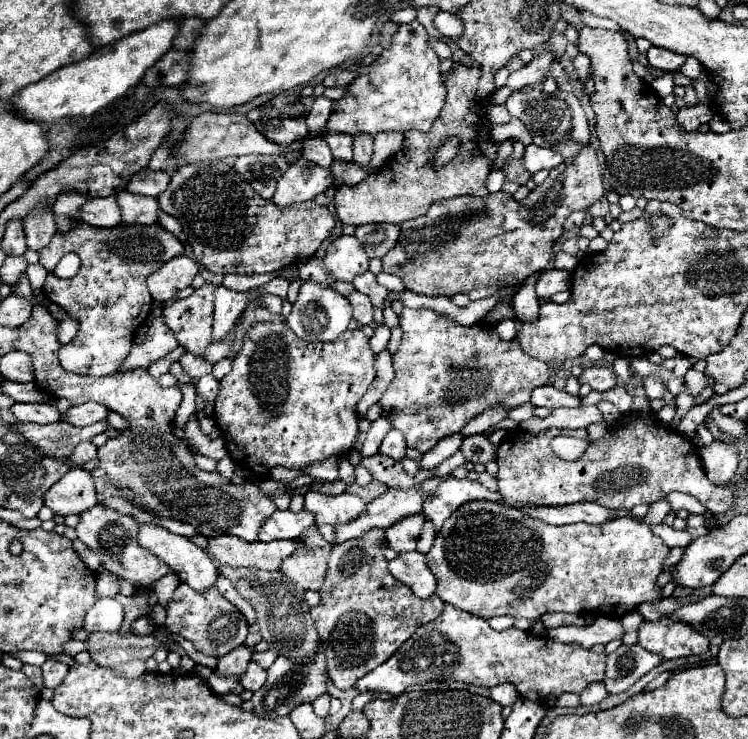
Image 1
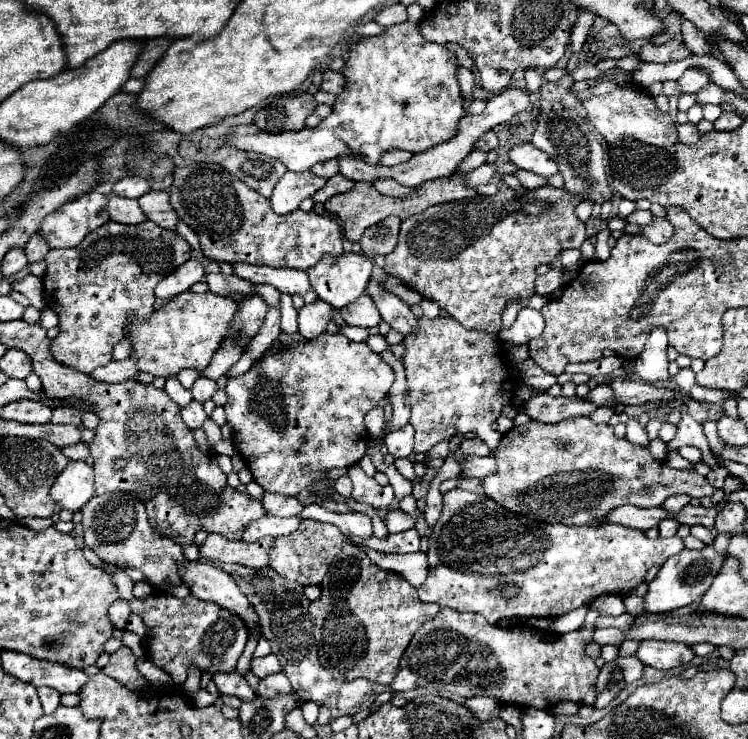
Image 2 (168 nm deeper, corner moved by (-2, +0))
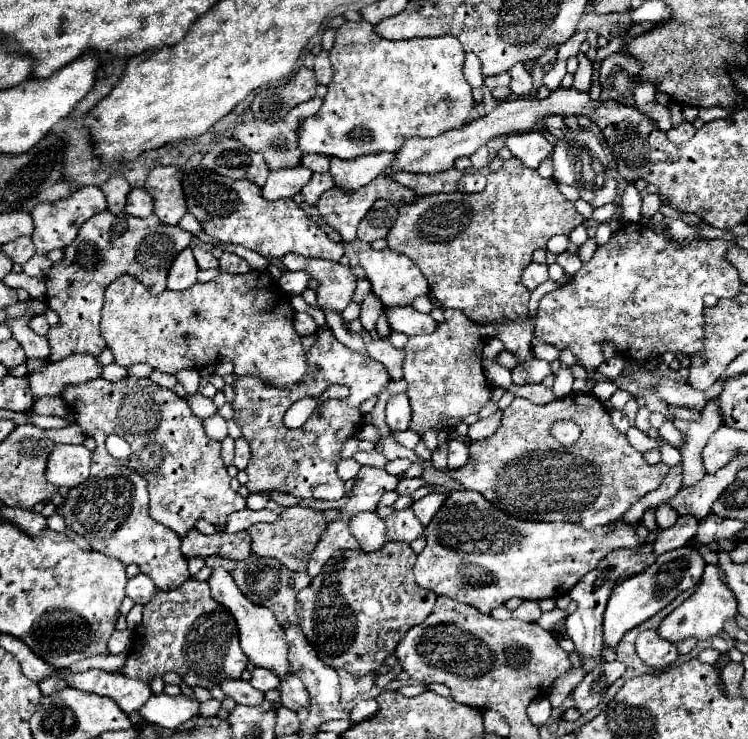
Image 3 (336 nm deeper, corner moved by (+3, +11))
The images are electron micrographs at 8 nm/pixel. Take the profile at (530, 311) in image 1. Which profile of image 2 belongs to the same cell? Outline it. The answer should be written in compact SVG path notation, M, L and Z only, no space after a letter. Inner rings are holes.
M526 307L518 313L518 319L510 329L504 329L498 333L498 339L502 347L514 347L514 345L528 343L530 339L538 337L542 331L544 331L542 313L532 307Z

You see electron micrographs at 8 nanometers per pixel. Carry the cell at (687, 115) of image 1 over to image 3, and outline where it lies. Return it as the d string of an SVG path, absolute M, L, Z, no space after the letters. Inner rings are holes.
M683 122L681 126L671 128L671 130L667 132L667 138L669 138L673 144L683 144L683 142L691 140L693 134L695 134L695 128L693 128L689 122Z

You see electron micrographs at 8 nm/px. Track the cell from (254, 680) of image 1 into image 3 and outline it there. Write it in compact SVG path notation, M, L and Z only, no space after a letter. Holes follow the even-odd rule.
M291 674L287 680L281 682L279 686L281 692L281 702L283 706L291 708L291 710L299 710L299 708L309 708L311 706L311 698L309 692L305 688L305 684L299 680L297 674Z

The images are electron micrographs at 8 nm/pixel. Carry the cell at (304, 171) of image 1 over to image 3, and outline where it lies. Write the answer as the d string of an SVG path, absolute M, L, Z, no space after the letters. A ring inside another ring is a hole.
M305 166L299 168L285 168L271 172L265 186L261 188L263 198L267 200L281 200L281 198L293 198L301 188L311 180L311 170Z

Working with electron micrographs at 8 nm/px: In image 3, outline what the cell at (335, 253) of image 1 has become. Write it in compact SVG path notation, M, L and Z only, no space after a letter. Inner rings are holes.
M287 254L281 260L289 270L305 270L311 272L311 278L319 282L317 288L317 306L321 310L343 312L351 302L355 290L355 276L351 268L345 268L337 262L327 260L309 260L299 254Z

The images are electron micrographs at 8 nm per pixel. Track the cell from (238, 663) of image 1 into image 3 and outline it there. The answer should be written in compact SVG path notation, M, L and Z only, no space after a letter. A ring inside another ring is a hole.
M223 680L221 682L221 690L233 698L237 704L245 704L245 706L255 706L255 704L261 704L265 700L263 692L255 690L249 682L245 680Z

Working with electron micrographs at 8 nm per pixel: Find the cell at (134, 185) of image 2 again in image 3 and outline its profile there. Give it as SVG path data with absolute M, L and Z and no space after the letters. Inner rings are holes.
M111 176L103 186L101 186L105 198L107 198L107 210L113 214L121 214L127 202L127 194L131 192L131 186L123 176Z

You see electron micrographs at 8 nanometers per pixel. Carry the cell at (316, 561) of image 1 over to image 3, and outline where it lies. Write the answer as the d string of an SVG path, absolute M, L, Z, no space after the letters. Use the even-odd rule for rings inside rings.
M291 506L291 508L285 508L279 514L279 520L275 520L273 524L255 524L247 532L251 536L251 550L257 556L277 558L289 570L303 572L303 570L307 570L307 564L309 564L315 544L325 534L325 528L327 528L327 520L325 520L323 512L303 508L303 506Z

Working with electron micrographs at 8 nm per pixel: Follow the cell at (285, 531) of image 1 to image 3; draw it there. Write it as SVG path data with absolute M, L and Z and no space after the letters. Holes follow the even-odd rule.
M243 508L243 510L239 510L239 512L233 512L233 514L227 518L225 532L235 534L235 532L241 532L241 530L247 530L247 528L253 526L253 524L259 524L259 522L275 522L275 520L277 520L277 514L271 512L271 510L253 512L253 510L249 510L249 508Z

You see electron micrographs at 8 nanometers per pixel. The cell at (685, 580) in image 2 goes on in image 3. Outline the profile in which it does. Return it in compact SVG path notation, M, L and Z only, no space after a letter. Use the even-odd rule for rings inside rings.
M683 546L683 548L661 554L651 568L647 568L645 572L633 576L631 580L625 580L619 586L615 586L615 590L609 598L609 604L605 608L605 614L603 614L603 644L605 644L605 648L615 650L619 640L629 630L637 628L639 624L643 624L645 620L649 620L651 616L661 612L683 590L697 586L701 580L703 568L705 568L703 556L697 550L693 550L691 546Z

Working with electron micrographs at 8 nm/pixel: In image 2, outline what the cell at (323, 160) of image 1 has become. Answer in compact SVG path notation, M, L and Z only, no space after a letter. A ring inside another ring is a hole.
M330 159L328 163L316 163L310 171L312 171L314 175L318 175L318 177L326 177L326 179L330 179L332 175L338 173L338 161L336 161L336 159Z

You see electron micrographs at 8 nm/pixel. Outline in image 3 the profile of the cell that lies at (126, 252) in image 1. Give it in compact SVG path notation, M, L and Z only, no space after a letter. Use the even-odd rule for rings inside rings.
M101 212L91 216L79 230L75 242L65 248L65 258L57 262L51 272L45 278L47 284L47 306L59 314L59 324L49 330L49 346L51 346L51 360L63 360L71 354L91 354L99 356L105 348L105 340L99 336L99 316L101 316L101 306L103 306L103 292L105 288L119 278L121 274L133 274L139 278L153 294L159 294L167 288L167 272L177 258L189 244L193 236L179 228L179 226L167 226L163 224L155 214L149 218L135 218L129 214L111 214L111 212Z

